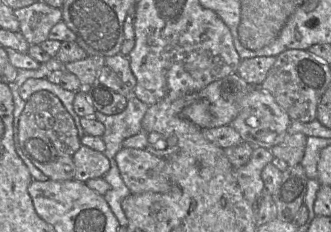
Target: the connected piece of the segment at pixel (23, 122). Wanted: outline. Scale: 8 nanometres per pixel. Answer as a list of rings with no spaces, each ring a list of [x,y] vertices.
[[[40,90],[31,95],[19,116],[16,133],[16,146],[23,154],[54,181],[73,180],[75,165],[73,156],[82,145],[72,116],[61,100],[47,90]]]

